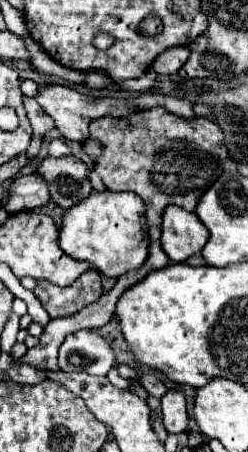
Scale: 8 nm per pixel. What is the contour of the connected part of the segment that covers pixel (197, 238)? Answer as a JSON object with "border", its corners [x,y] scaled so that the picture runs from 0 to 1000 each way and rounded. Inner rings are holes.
{"border":[[[718,454],[669,458],[661,480],[653,480],[653,524],[645,524],[645,538],[653,538],[661,560],[702,582],[742,582],[758,569],[806,560],[815,546],[831,542],[831,533],[839,533],[839,507],[806,493],[806,485],[798,485],[790,471],[750,467],[750,462],[718,458]]]}

